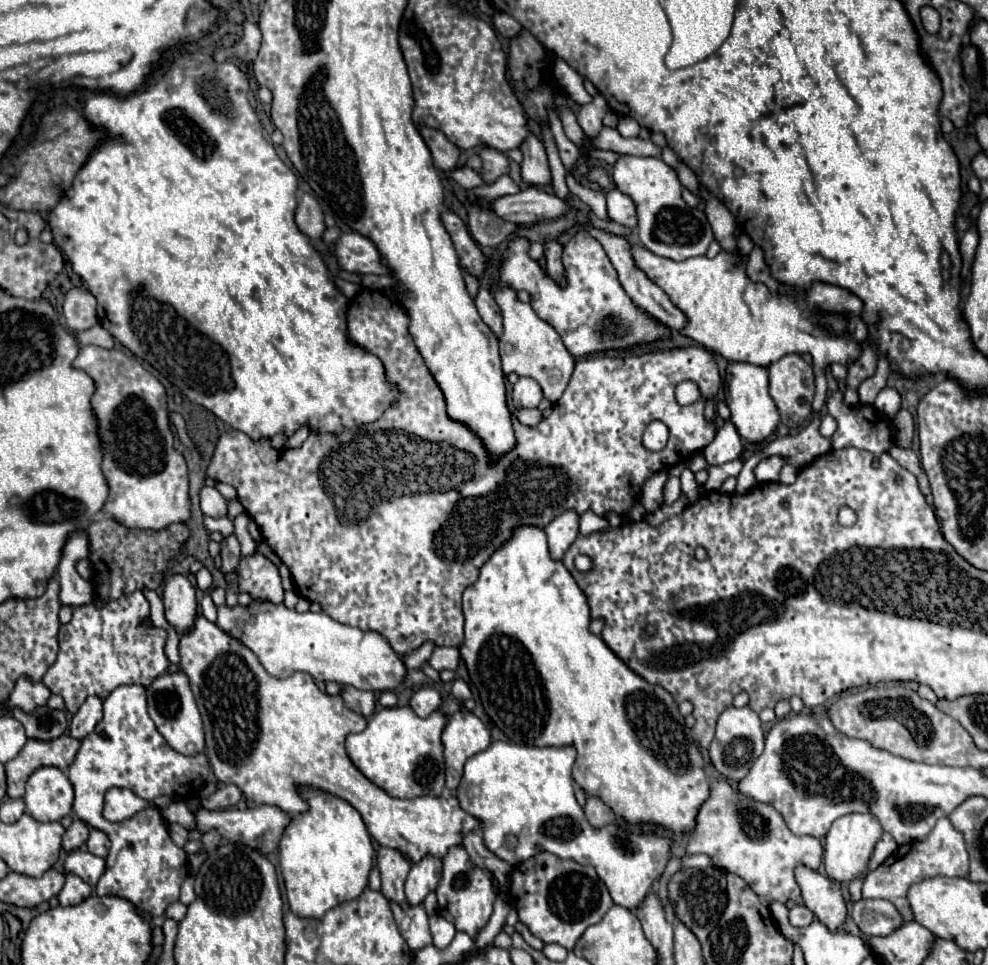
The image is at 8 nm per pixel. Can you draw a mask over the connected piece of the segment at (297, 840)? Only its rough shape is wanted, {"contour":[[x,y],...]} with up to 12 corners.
{"contour":[[346,800],[310,810],[280,840],[290,910],[320,920],[368,886],[374,846]]}

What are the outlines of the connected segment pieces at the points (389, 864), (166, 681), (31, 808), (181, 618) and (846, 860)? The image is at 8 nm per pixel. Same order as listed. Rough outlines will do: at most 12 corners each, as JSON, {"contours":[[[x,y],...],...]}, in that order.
{"contours":[[[394,848],[376,860],[386,900],[406,908],[404,882],[412,864]],[[166,672],[146,688],[150,718],[174,750],[206,748],[188,676]],[[54,766],[26,784],[26,812],[38,822],[72,812],[74,790]],[[184,574],[164,582],[166,620],[184,636],[198,616],[194,586]],[[846,814],[826,834],[824,866],[836,882],[866,870],[882,826]]]}

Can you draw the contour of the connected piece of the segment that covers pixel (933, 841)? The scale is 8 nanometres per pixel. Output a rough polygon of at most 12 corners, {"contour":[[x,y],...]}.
{"contour":[[940,818],[892,864],[868,872],[862,898],[890,900],[912,922],[908,888],[966,878],[964,834]]}

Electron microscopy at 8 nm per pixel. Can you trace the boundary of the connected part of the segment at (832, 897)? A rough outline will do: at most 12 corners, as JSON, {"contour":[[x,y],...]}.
{"contour":[[796,868],[804,906],[830,930],[846,922],[840,888],[826,876]]}

